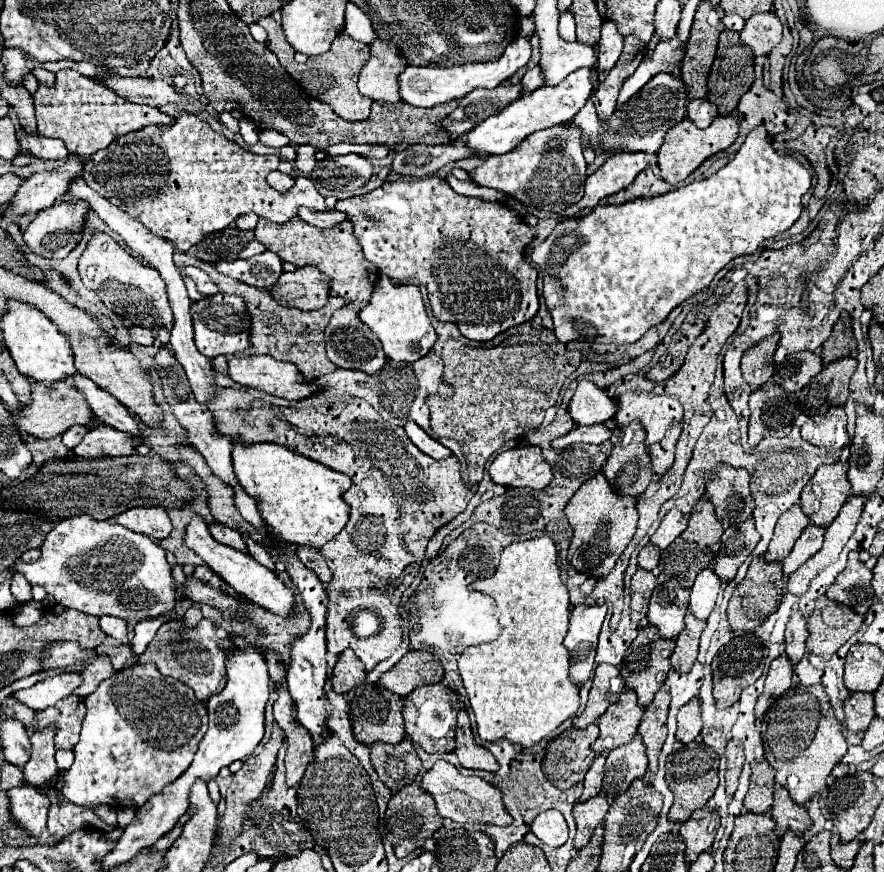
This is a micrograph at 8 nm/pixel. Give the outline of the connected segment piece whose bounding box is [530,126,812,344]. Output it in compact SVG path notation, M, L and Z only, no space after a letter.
M764 126L754 128L742 148L736 152L736 156L722 168L718 170L714 176L698 180L698 182L690 182L678 190L672 190L668 194L662 196L654 196L654 198L640 198L640 200L632 200L626 204L606 204L606 206L596 206L592 214L582 216L582 218L568 218L564 222L560 222L552 234L536 244L532 248L532 262L536 262L542 268L542 276L544 276L544 298L548 304L548 310L554 318L554 334L558 338L558 342L572 342L572 340L584 340L584 342L614 342L614 344L634 344L636 340L640 340L652 326L660 324L666 320L666 316L678 306L682 304L686 298L694 296L696 292L702 292L710 286L710 282L714 280L714 276L734 258L744 256L744 254L752 254L760 242L764 242L766 238L774 238L776 234L788 230L802 212L802 196L808 192L812 184L812 174L792 156L792 154L778 154L772 148L772 142L768 138L768 132Z

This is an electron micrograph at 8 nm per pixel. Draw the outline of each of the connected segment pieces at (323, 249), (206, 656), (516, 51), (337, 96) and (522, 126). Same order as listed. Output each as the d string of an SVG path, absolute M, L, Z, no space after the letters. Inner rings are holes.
M298 216L294 220L290 220L290 224L282 224L282 226L274 224L266 218L260 218L254 234L256 234L256 240L266 244L266 248L276 252L284 262L292 262L298 268L314 266L320 272L328 274L332 280L330 286L332 286L334 296L342 296L348 302L370 300L372 290L378 280L378 270L374 268L374 264L370 264L364 258L362 246L358 244L356 236L352 234L350 220L344 220L340 226L332 228L332 230L318 230L316 226L306 224Z
M168 620L160 626L156 638L148 644L144 654L138 656L138 662L152 662L158 666L158 670L164 676L172 676L176 680L182 680L186 686L190 686L200 702L206 702L210 696L222 692L226 686L226 650L220 648L220 640L226 638L226 632L216 626L212 620L202 620L194 626L194 650L170 650L172 640L182 642L182 622L180 620Z
M516 38L504 50L504 54L494 62L472 62L472 64L462 64L462 66L452 66L452 68L408 66L406 72L402 72L402 76L398 78L400 80L400 96L408 104L424 106L424 108L444 104L444 102L450 102L450 100L460 100L476 88L496 88L498 84L508 80L516 70L526 66L530 56L532 56L532 46L530 46L528 38Z
M266 16L266 18L260 18L258 24L268 32L268 38L270 38L270 50L278 56L280 64L286 68L286 72L316 100L320 102L326 102L338 116L346 118L346 120L364 120L368 118L370 114L370 104L372 100L362 96L356 88L356 80L358 80L358 72L362 70L362 64L366 64L368 56L370 56L370 46L368 44L362 44L362 42L356 42L352 40L346 32L342 32L334 42L332 42L332 48L326 52L326 54L320 54L320 56L312 56L308 58L306 64L298 64L294 60L294 48L286 42L284 38L284 32L282 32L282 26L272 18L272 16Z
M580 68L578 72L572 72L570 76L566 76L566 80L562 80L556 86L540 86L538 90L532 90L528 94L522 94L520 100L516 100L514 104L506 106L500 114L494 114L490 118L486 118L482 124L478 124L478 128L470 130L464 138L466 138L466 146L484 152L484 154L506 154L510 150L514 150L526 136L544 130L544 128L552 128L558 124L566 124L570 122L576 112L586 104L586 100L592 96L592 68Z

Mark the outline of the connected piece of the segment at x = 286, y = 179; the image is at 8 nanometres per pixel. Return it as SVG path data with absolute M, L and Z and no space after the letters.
M274 170L268 176L268 184L278 192L286 192L286 190L290 190L294 186L294 176L288 176L288 174L282 174L282 172Z

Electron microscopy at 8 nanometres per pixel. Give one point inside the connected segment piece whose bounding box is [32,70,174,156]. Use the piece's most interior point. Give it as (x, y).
(68, 110)

